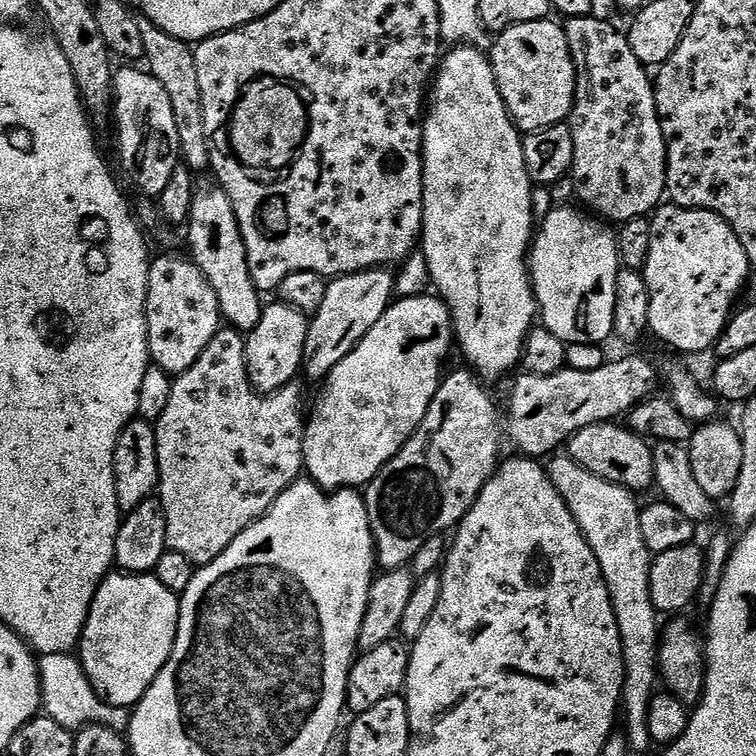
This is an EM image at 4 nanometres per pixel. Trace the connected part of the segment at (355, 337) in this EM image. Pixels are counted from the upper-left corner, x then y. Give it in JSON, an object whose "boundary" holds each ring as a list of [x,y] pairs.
{"boundary":[[[367,268],[329,279],[322,306],[318,306],[318,310],[308,321],[303,375],[308,375],[317,382],[327,380],[334,366],[338,366],[338,362],[342,362],[342,358],[346,358],[346,354],[350,354],[350,350],[354,350],[354,346],[358,346],[358,342],[366,338],[370,326],[374,326],[374,322],[378,322],[378,318],[386,314],[389,304],[393,303],[395,291],[396,277],[384,268]]]}

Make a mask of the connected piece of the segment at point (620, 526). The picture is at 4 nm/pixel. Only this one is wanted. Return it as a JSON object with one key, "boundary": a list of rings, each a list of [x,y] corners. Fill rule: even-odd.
{"boundary":[[[556,454],[547,461],[546,471],[550,482],[554,482],[554,490],[562,494],[562,502],[574,516],[574,522],[582,530],[590,550],[594,550],[594,558],[598,558],[598,566],[602,570],[602,578],[606,582],[606,590],[610,594],[610,602],[614,606],[614,618],[618,618],[618,634],[622,638],[622,658],[624,659],[624,691],[622,693],[622,728],[628,740],[628,747],[633,752],[644,752],[653,745],[649,734],[648,715],[650,702],[658,688],[657,648],[660,645],[662,624],[656,621],[658,613],[650,598],[650,566],[653,553],[649,552],[642,526],[640,525],[641,505],[636,504],[637,497],[629,490],[614,482],[606,482],[606,478],[598,478],[598,474],[590,474],[578,462],[574,462],[567,454]]]}

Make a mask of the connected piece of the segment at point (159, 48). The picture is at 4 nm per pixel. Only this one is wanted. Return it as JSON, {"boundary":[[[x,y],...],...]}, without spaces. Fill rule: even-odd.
{"boundary":[[[143,18],[138,19],[138,34],[142,34],[147,71],[158,78],[158,82],[162,82],[162,87],[170,98],[174,122],[178,125],[178,142],[183,163],[193,173],[207,173],[210,168],[210,150],[206,142],[206,118],[202,118],[202,90],[198,90],[198,66],[193,45],[187,40],[179,40],[166,34],[166,30]]]}

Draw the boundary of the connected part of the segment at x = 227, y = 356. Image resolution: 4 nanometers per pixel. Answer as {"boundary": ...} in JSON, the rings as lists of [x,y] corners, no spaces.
{"boundary":[[[221,327],[210,346],[202,350],[202,358],[173,379],[170,402],[166,410],[162,410],[162,418],[154,421],[160,475],[158,499],[166,518],[168,551],[190,558],[193,566],[214,562],[214,558],[218,558],[242,530],[259,520],[305,471],[306,416],[300,413],[304,392],[296,382],[277,392],[257,392],[246,374],[244,341],[245,337],[235,328]]]}

